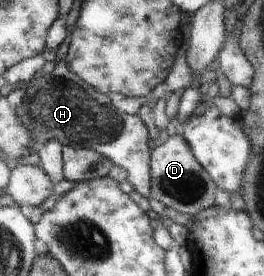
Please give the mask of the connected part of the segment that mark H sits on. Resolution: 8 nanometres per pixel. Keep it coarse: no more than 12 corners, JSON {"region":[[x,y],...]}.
{"region":[[65,62],[16,107],[35,148],[92,149],[152,194],[153,143]]}

